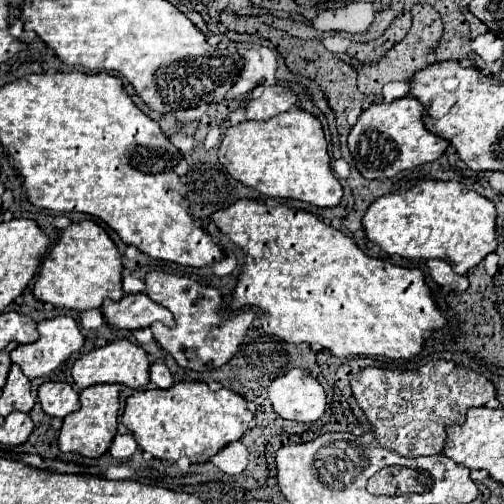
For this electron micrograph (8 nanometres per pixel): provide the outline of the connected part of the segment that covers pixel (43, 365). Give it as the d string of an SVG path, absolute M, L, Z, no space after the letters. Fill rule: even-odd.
M57 315L53 319L45 319L37 325L39 329L39 341L31 343L31 345L19 345L15 351L11 351L11 361L17 363L23 371L25 377L35 379L35 377L43 377L51 371L55 371L65 359L69 359L69 355L73 355L75 351L79 351L83 347L83 335L79 333L77 321L69 315Z

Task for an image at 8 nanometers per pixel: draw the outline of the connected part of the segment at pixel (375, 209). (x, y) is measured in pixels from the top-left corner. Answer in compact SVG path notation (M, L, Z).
M423 181L407 193L383 195L363 217L367 239L389 255L405 259L443 259L457 275L467 275L497 249L495 205L457 181Z

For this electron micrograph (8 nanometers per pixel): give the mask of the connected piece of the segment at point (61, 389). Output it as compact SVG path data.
M47 381L37 389L43 411L51 417L67 417L79 409L79 393L69 383Z

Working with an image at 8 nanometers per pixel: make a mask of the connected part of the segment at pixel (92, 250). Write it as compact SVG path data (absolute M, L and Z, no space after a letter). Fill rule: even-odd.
M73 221L67 229L61 231L57 243L43 257L33 285L33 295L37 301L77 313L99 309L105 297L111 301L119 301L123 297L121 275L121 255L109 235L93 221Z

